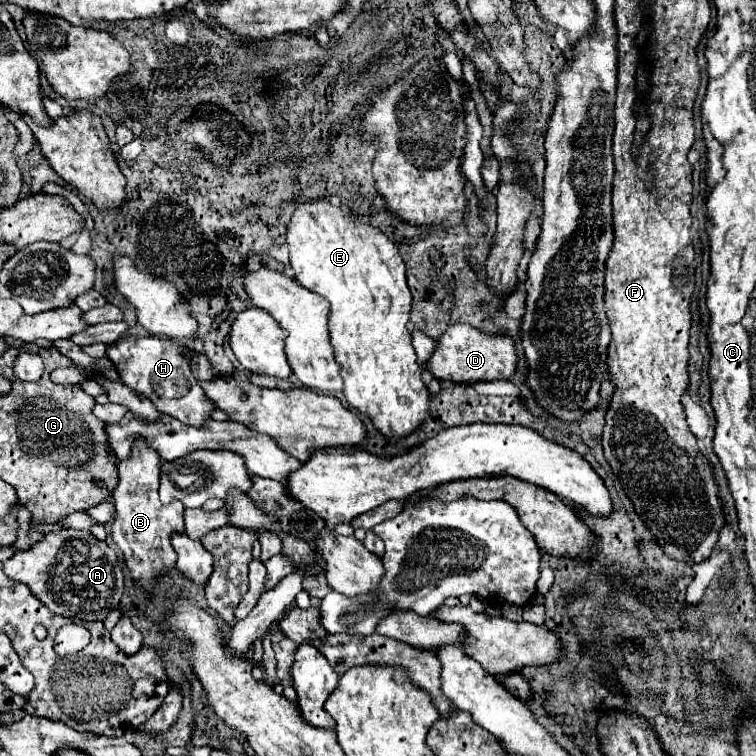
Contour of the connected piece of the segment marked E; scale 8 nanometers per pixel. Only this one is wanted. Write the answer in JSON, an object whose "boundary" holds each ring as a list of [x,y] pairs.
{"boundary":[[[324,197],[324,199],[316,199],[316,201],[308,201],[308,203],[296,203],[296,211],[294,211],[294,217],[290,219],[288,223],[288,247],[290,247],[290,265],[296,273],[296,281],[318,293],[320,297],[324,297],[332,311],[330,311],[330,337],[332,337],[332,347],[336,351],[336,361],[342,365],[342,379],[344,379],[344,395],[348,399],[348,403],[358,409],[360,413],[364,413],[372,423],[374,427],[390,439],[390,443],[396,443],[400,437],[406,437],[410,433],[414,433],[422,423],[424,419],[430,415],[430,393],[422,381],[422,369],[420,365],[416,363],[416,353],[414,353],[414,347],[412,347],[412,337],[410,337],[410,331],[406,327],[406,323],[410,321],[410,305],[412,305],[412,295],[410,295],[410,289],[406,285],[406,273],[404,273],[404,261],[400,257],[400,251],[398,247],[378,229],[370,227],[370,225],[362,225],[350,211],[346,211],[346,207],[338,201],[338,197]]]}

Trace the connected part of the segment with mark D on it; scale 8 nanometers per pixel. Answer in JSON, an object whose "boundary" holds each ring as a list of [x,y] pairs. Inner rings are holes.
{"boundary":[[[450,325],[446,333],[438,339],[438,345],[426,363],[426,369],[438,381],[450,383],[472,383],[472,381],[494,381],[494,379],[510,379],[516,369],[514,341],[510,337],[490,337],[474,329],[472,325]]]}

